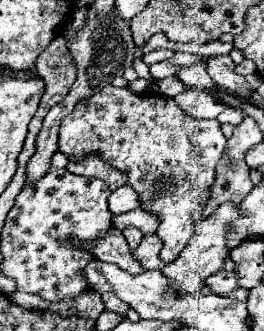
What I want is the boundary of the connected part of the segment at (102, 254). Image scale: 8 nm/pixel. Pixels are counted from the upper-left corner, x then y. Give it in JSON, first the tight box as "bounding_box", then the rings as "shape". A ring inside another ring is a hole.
{"bounding_box":[89,227,143,275],"shape":[[[117,227],[109,229],[109,233],[105,237],[101,237],[101,241],[97,241],[97,245],[89,245],[89,253],[93,253],[93,257],[99,261],[115,263],[133,275],[139,275],[143,271],[141,265],[137,263],[137,259],[131,255],[131,251],[127,247],[127,239],[123,237],[123,233]]]}

